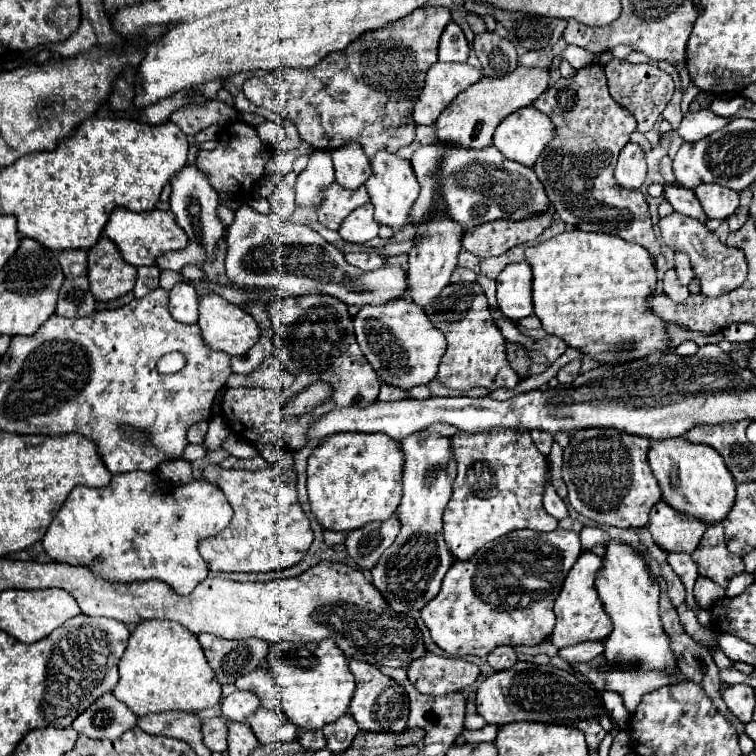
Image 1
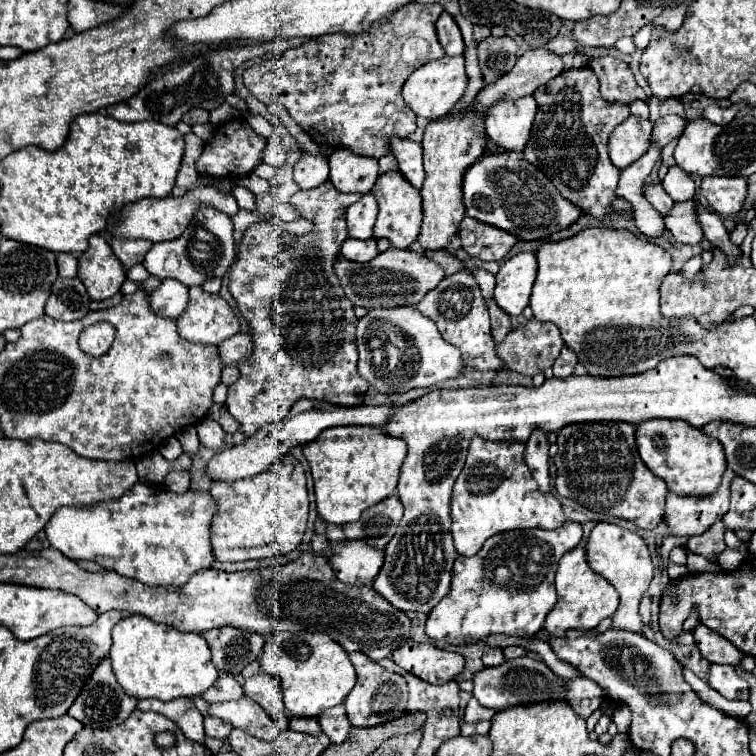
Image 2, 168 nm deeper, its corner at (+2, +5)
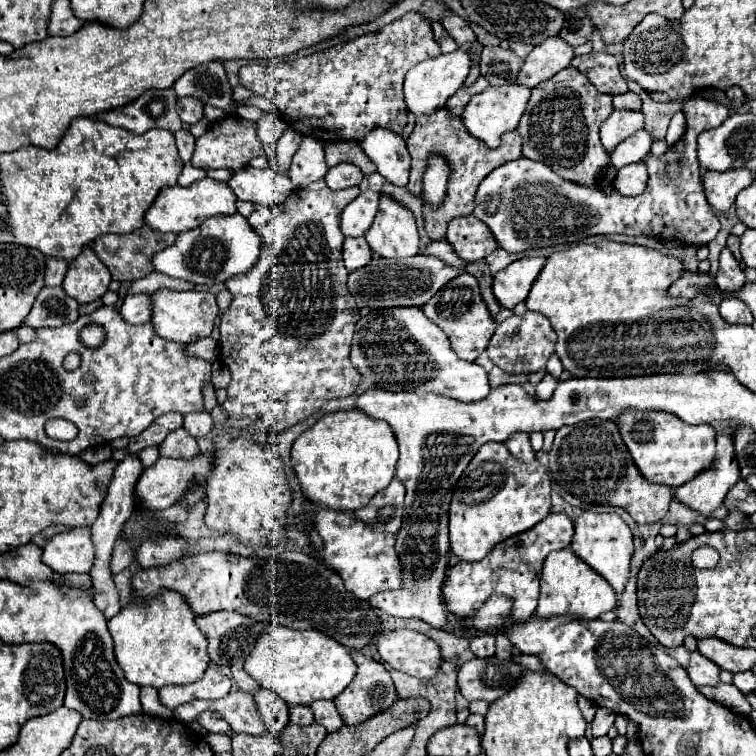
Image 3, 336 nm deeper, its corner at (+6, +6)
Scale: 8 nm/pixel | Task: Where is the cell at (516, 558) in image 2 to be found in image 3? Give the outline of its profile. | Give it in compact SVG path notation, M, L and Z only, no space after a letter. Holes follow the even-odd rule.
M552 513L534 525L528 533L520 533L498 545L484 561L480 563L466 563L460 561L456 567L450 569L448 579L442 587L442 597L446 611L458 617L468 617L480 609L480 605L494 593L502 593L512 599L512 619L528 619L534 615L540 595L540 573L544 559L550 551L564 549L570 545L574 533L574 523L564 513Z

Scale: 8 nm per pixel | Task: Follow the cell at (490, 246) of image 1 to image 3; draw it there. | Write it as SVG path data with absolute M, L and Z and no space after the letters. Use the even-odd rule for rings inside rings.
M474 215L456 217L448 223L446 241L458 253L462 261L478 261L498 249L496 241L492 241L488 227L476 219Z

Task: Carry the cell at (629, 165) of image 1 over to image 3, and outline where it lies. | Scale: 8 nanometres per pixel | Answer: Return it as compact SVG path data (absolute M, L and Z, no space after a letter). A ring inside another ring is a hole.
M612 111L612 115L600 127L604 149L610 153L620 141L634 135L642 127L644 127L644 115L640 111Z

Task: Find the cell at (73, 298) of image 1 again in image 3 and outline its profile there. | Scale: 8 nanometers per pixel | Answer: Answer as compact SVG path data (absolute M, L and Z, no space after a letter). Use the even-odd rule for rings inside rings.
M42 287L32 311L22 321L22 325L40 327L62 327L78 319L78 303L72 301L60 287Z

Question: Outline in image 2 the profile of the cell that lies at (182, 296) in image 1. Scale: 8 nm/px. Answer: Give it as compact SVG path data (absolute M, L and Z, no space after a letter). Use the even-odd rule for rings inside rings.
M172 278L162 280L160 288L156 288L150 296L150 306L168 318L180 318L188 310L188 286L176 282Z

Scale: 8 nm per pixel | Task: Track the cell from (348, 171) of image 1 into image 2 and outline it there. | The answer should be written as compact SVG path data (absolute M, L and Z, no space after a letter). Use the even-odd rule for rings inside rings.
M336 148L330 154L330 180L340 192L370 192L378 178L378 160Z

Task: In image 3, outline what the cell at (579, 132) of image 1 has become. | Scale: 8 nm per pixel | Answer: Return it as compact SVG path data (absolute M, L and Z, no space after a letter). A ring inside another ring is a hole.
M566 67L552 79L532 89L532 97L520 119L518 131L524 139L522 155L544 161L570 181L598 185L598 175L610 165L610 155L600 143L600 125L614 111L612 95L604 95L574 67Z

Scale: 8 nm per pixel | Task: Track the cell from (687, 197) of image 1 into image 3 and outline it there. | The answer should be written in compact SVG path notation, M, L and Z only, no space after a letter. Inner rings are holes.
M724 249L720 255L720 271L716 275L718 289L720 291L738 291L744 287L744 281L746 281L744 271L740 269L740 265L732 257L732 253L728 249Z

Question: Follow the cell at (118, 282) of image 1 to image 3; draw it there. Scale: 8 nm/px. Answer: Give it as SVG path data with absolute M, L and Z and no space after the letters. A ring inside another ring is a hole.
M84 247L84 251L70 261L62 289L78 303L90 303L108 291L108 283L108 269L104 269L104 263L92 253L90 247Z

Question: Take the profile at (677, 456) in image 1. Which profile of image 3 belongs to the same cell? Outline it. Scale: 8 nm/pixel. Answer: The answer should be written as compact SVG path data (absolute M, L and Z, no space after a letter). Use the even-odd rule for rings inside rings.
M634 409L622 411L614 421L638 471L650 483L660 483L676 489L688 483L692 477L700 475L708 467L708 463L712 463L712 455L716 449L716 431L710 429L710 425L688 425L672 413Z

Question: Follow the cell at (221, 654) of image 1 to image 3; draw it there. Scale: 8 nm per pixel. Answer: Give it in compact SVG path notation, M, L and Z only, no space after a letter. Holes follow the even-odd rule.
M236 611L196 615L196 625L208 637L210 659L224 667L244 661L264 629L260 623Z

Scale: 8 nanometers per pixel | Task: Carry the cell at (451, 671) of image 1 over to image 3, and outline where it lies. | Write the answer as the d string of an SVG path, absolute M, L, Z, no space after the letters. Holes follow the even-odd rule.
M410 629L384 631L378 635L376 645L384 663L412 677L434 677L442 663L438 645L426 635Z

